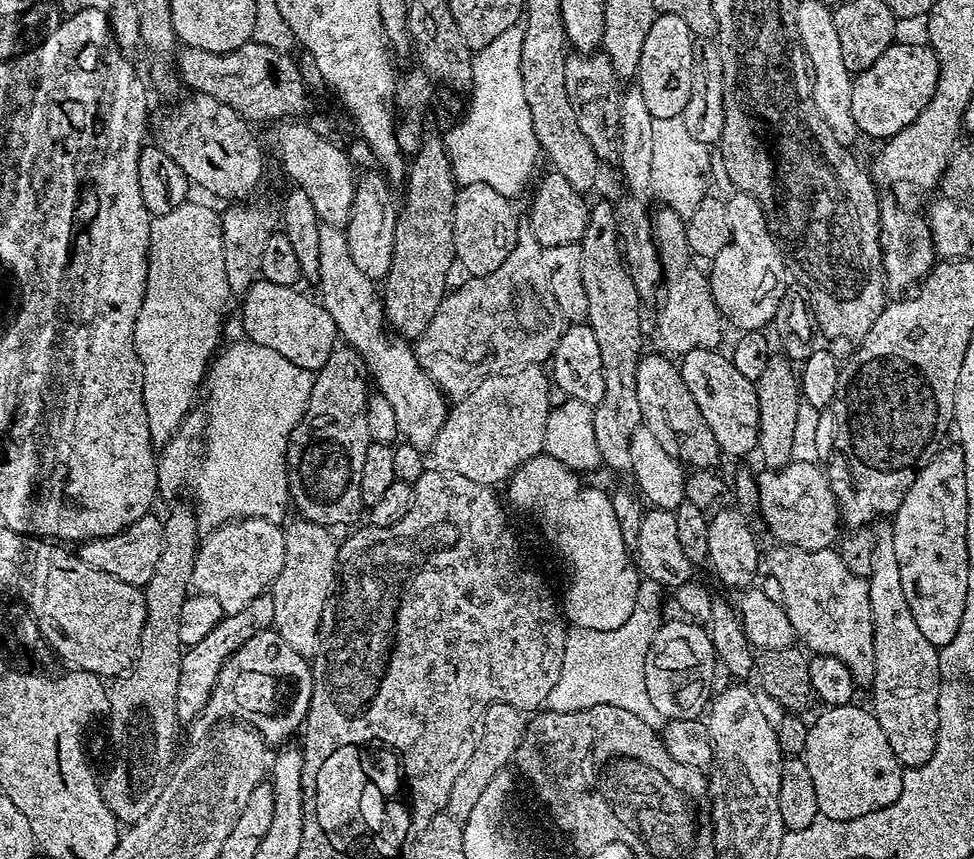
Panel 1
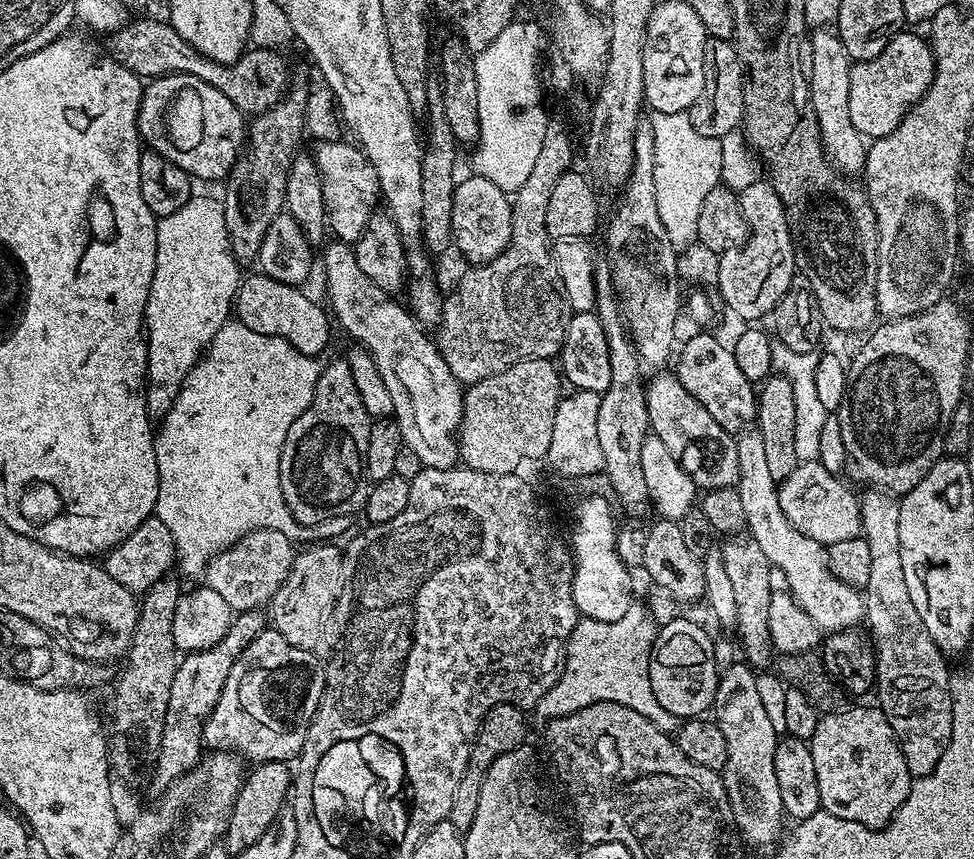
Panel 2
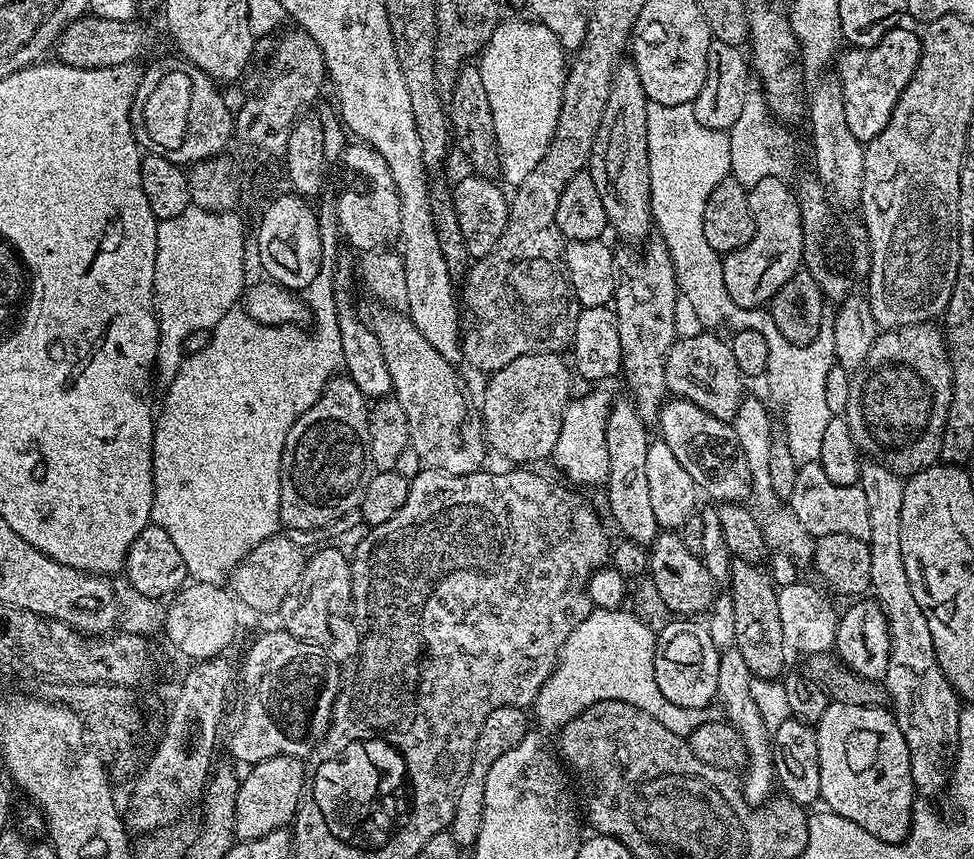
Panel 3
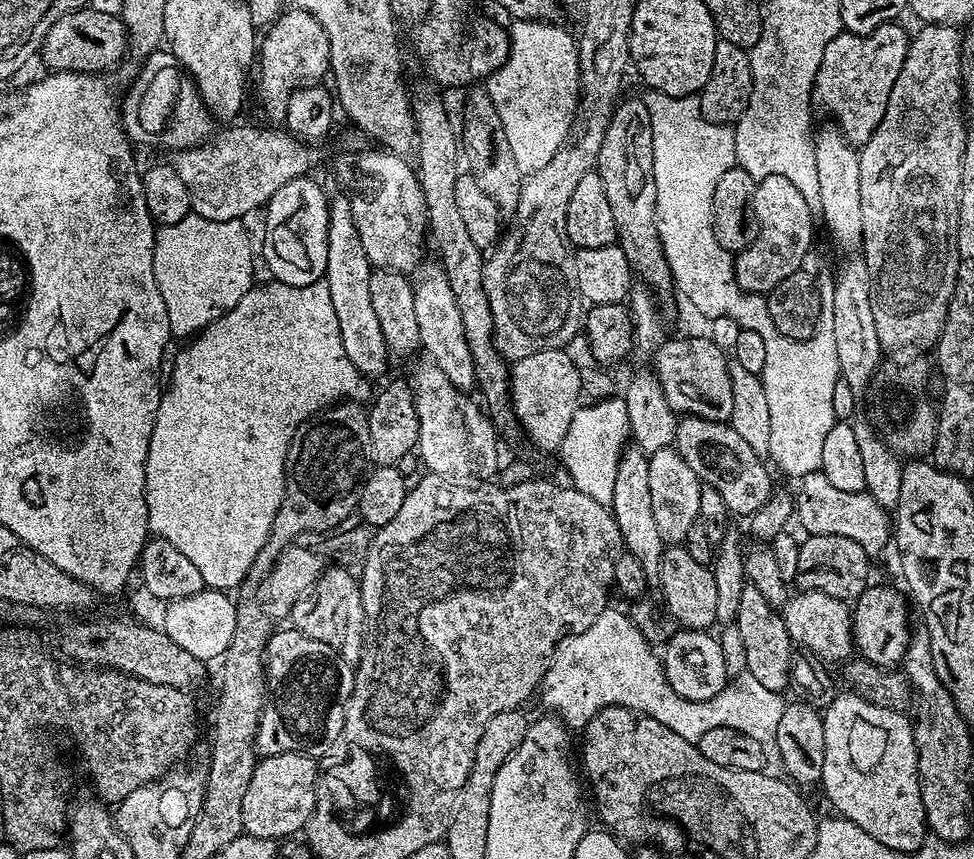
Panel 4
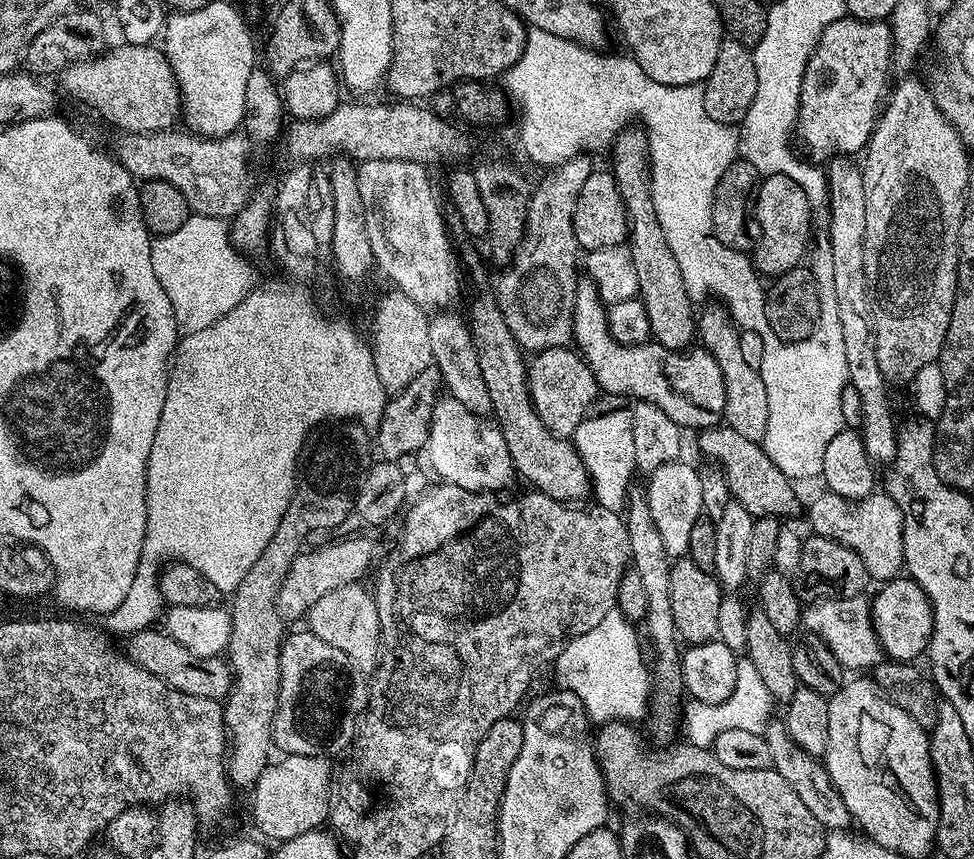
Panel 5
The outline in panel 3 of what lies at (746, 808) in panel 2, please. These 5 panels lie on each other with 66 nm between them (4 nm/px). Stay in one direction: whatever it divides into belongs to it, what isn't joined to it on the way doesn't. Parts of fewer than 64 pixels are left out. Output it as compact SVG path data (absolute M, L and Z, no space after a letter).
M733 646L721 651L718 662L718 686L716 687L718 704L722 712L722 707L724 707L725 713L723 712L723 715L728 723L733 724L737 731L742 734L744 744L748 748L746 767L743 769L743 772L745 771L744 776L742 772L742 787L748 803L759 806L769 799L774 792L774 752L770 747L768 727L762 722L762 714L758 714L758 705L754 702L753 679L750 666L746 666L746 662L742 658L742 650Z

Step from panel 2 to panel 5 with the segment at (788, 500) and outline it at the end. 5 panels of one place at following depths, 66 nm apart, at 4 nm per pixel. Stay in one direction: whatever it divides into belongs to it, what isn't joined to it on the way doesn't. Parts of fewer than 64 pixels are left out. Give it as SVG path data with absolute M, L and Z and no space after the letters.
M824 490L808 504L808 520L812 523L811 531L817 536L825 536L849 547L862 558L865 570L873 581L895 580L904 568L904 551L902 550L902 526L904 512L889 496L887 491L871 492L865 500L855 503L838 494Z

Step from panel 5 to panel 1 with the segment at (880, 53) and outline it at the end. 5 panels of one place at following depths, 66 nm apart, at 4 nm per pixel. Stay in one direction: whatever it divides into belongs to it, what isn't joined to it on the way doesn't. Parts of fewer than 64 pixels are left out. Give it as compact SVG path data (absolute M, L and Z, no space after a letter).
M908 34L901 35L878 58L878 62L863 65L854 78L854 118L858 118L858 126L869 137L887 138L907 126L912 118L919 115L930 102L932 95L938 90L938 82L942 74L940 56L935 46L927 39L911 40Z

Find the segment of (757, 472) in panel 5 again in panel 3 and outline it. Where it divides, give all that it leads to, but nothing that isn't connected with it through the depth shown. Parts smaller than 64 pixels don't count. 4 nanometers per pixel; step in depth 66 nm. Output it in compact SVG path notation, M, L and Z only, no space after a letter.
M680 397L667 399L658 421L660 438L674 452L674 457L690 474L697 489L714 499L715 503L739 503L751 495L752 479L738 434L729 421L714 418L689 400Z

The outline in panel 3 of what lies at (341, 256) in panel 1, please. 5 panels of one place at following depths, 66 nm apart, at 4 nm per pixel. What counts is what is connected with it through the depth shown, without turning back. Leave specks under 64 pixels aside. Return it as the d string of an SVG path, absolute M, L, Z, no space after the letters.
M374 306L366 314L366 323L372 328L381 342L382 352L385 354L386 367L393 379L392 392L396 400L402 406L408 423L408 439L411 446L418 452L424 468L433 468L439 472L445 472L451 476L465 476L471 472L479 472L485 467L484 452L486 453L486 441L481 421L472 417L472 408L460 389L460 380L456 377L453 361L442 358L426 338L409 320L407 315L395 312L392 308Z

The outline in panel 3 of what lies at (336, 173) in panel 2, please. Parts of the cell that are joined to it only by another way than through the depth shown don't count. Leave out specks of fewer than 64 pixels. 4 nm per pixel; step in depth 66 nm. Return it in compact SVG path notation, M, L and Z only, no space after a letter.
M352 142L344 149L342 164L360 176L360 185L357 188L345 187L337 199L341 237L360 248L361 253L395 241L400 235L400 196L396 193L390 166L386 166L386 158L382 158L382 154L374 151L369 144Z

